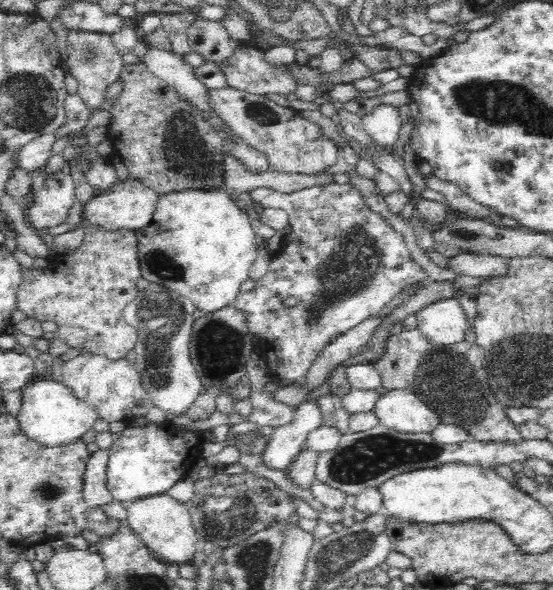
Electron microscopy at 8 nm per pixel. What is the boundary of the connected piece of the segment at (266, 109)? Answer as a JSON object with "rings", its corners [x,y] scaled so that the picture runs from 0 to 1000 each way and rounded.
{"rings":[[[420,151],[382,153],[389,190],[414,210],[447,246],[485,269],[490,290],[530,297],[584,293],[611,275],[609,244],[539,186],[501,178],[476,161]]]}

